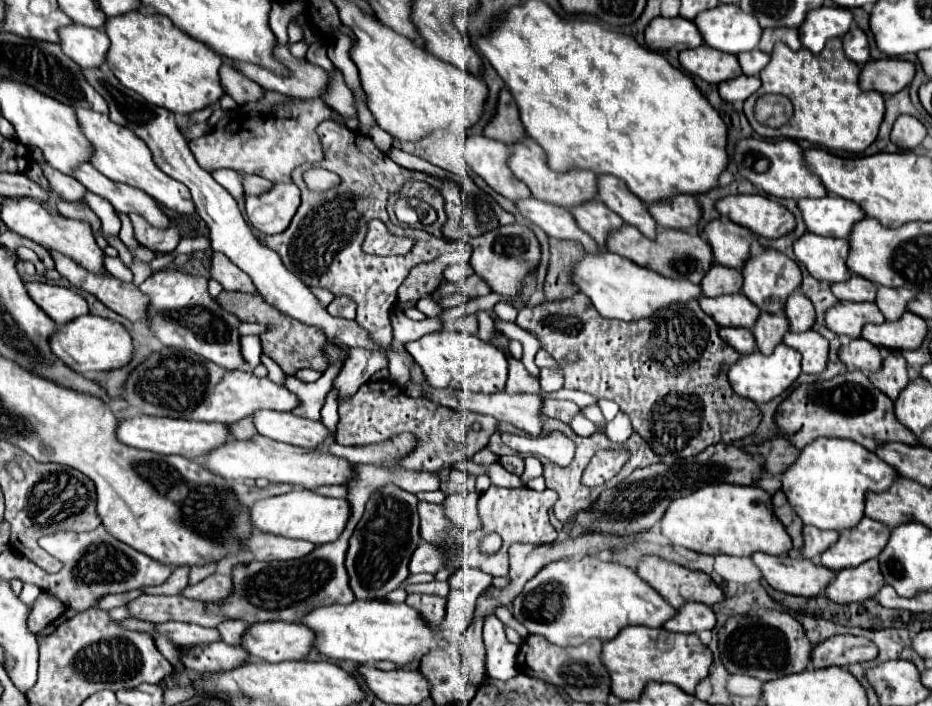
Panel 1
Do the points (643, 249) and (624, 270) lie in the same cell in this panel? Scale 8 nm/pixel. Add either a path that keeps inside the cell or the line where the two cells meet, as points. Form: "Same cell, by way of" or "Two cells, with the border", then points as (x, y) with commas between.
Two cells, with the border (606, 247), (609, 252), (627, 258), (627, 260), (635, 262), (639, 266), (650, 268), (656, 273), (661, 274), (661, 276), (687, 279), (688, 281)

